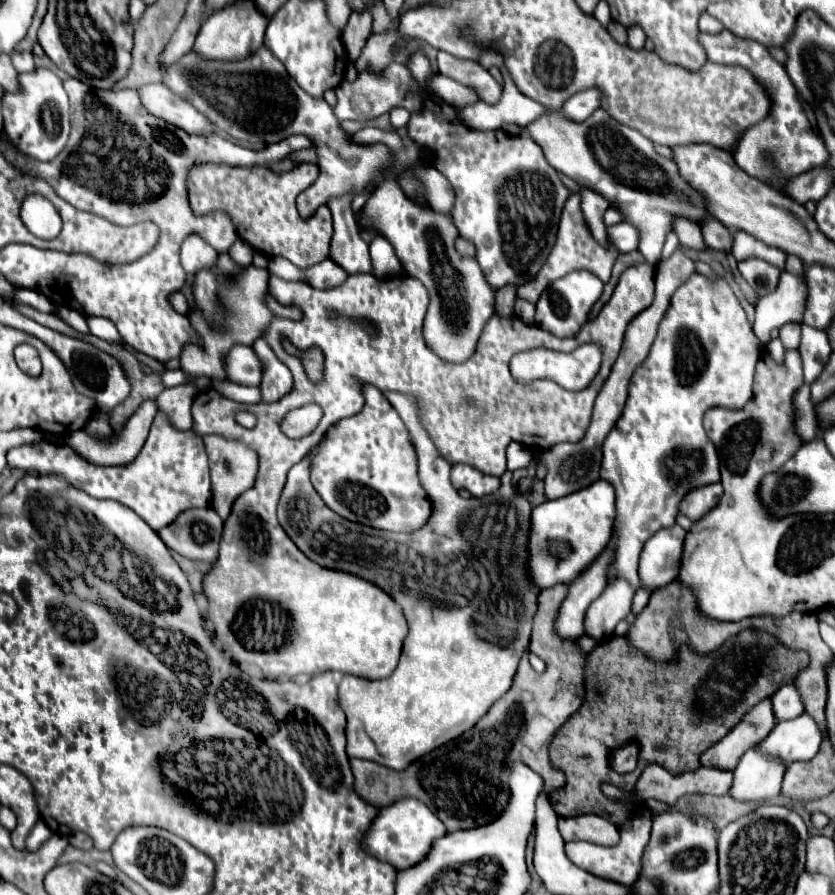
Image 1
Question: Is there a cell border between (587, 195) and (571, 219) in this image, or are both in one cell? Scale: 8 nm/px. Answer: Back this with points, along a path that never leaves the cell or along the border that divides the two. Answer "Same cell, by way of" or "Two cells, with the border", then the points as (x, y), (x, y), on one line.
Two cells, with the border (579, 193), (581, 196), (581, 207), (587, 225), (589, 226), (590, 232), (592, 233), (592, 236), (600, 244), (603, 245), (605, 245), (608, 240)

